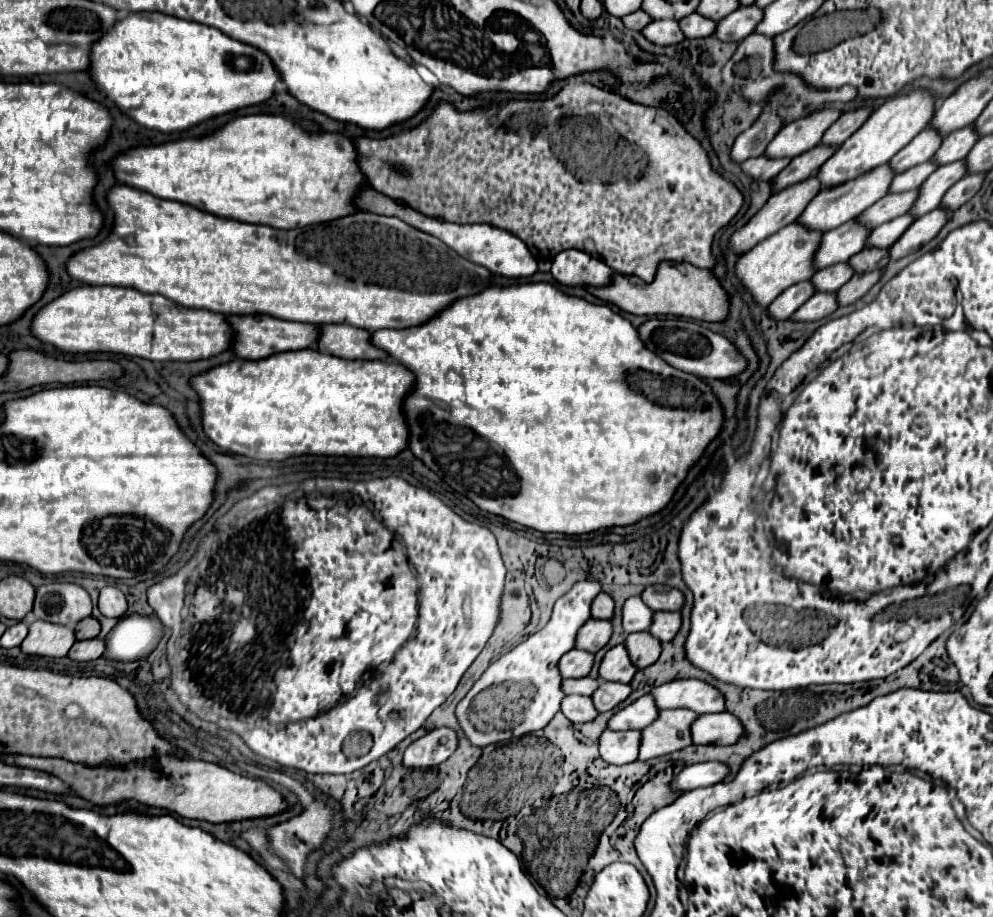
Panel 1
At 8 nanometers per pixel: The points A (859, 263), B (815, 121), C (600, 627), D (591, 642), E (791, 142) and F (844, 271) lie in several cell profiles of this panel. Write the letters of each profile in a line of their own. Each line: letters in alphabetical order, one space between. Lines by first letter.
A
B E
C D
F

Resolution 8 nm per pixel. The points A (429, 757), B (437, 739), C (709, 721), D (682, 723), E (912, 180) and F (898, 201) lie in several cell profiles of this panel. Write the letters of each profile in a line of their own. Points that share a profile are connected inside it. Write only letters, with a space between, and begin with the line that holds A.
A B
C
D
E
F

